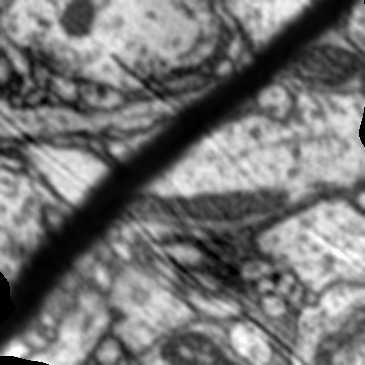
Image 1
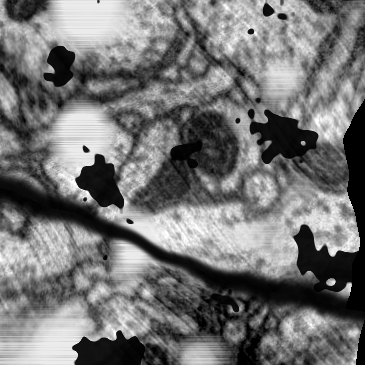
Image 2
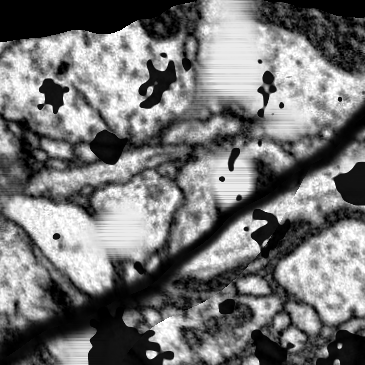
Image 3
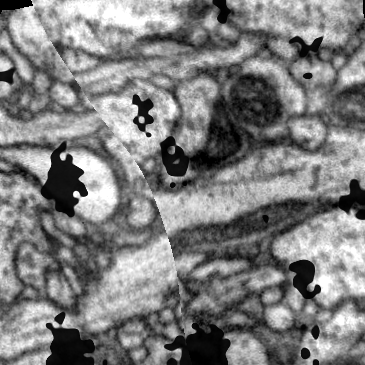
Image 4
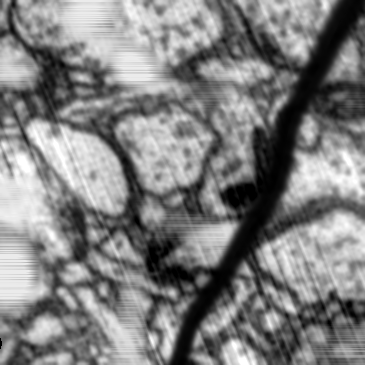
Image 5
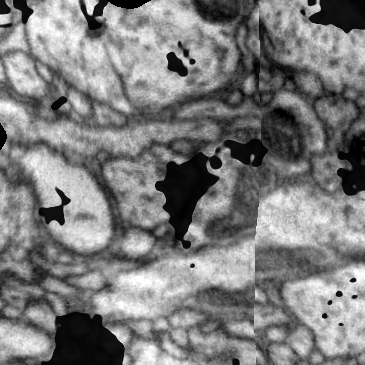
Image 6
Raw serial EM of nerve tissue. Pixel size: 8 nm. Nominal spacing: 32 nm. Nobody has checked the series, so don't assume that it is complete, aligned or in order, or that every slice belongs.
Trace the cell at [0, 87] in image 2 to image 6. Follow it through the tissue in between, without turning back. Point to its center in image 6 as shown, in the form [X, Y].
[83, 105]

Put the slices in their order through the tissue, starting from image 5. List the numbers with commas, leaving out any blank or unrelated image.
5, 3, 6, 4, 1, 2

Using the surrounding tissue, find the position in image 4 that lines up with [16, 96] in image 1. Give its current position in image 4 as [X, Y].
[16, 104]

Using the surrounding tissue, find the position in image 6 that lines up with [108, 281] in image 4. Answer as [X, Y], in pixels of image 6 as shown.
[95, 298]

